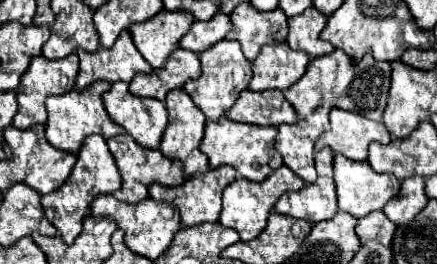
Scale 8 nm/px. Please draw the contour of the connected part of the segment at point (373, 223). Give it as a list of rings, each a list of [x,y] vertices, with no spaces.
[[[373,211],[371,215],[365,215],[363,219],[359,219],[355,231],[361,239],[361,243],[367,243],[371,239],[383,243],[383,245],[391,245],[391,239],[393,239],[393,233],[395,233],[397,225],[391,223],[383,211]]]

